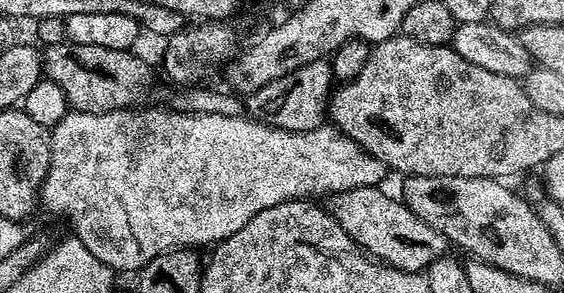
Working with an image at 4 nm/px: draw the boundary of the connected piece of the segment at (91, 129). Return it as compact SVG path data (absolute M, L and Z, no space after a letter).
M128 107L125 109L111 109L107 113L77 113L69 111L56 125L50 126L51 134L51 158L49 159L49 171L45 175L43 185L39 188L39 200L42 208L47 208L51 213L60 213L67 217L71 224L70 232L89 247L101 263L108 265L112 271L119 269L123 273L134 274L145 267L150 260L157 258L162 253L184 247L199 247L197 245L214 246L225 240L235 232L241 230L249 219L253 219L258 212L266 208L277 207L286 201L296 199L319 199L317 197L332 193L344 193L357 187L382 186L383 180L389 175L389 168L381 159L369 154L358 145L349 135L331 123L324 123L315 130L294 133L289 130L281 130L277 126L266 125L262 120L254 120L247 115L226 117L225 115L213 115L212 113L181 113L164 109L143 109L147 107Z

